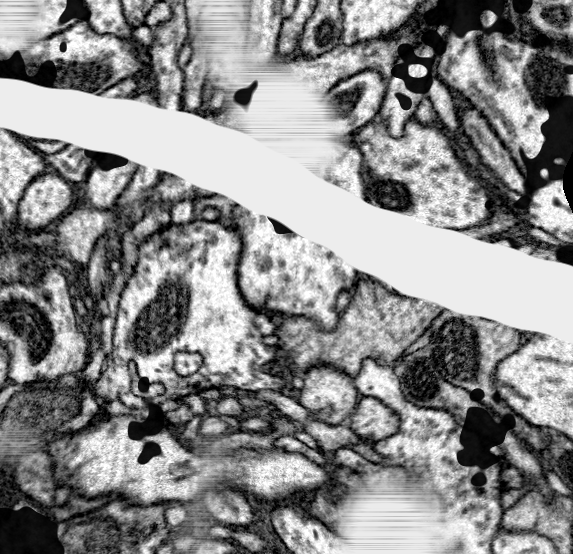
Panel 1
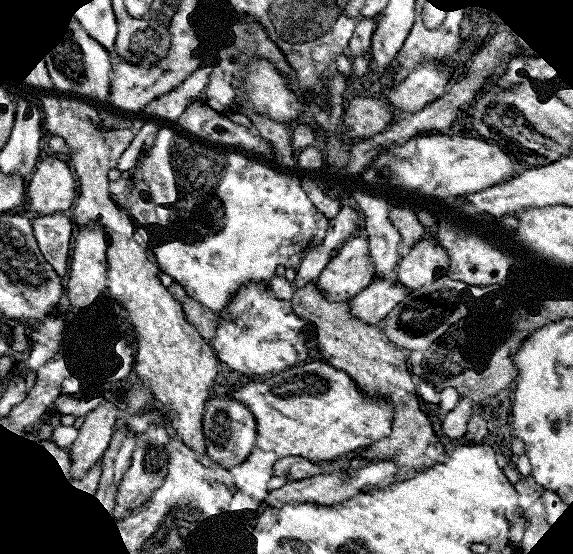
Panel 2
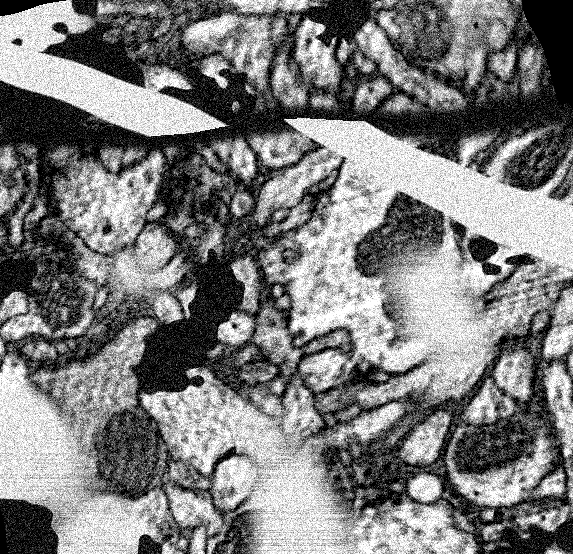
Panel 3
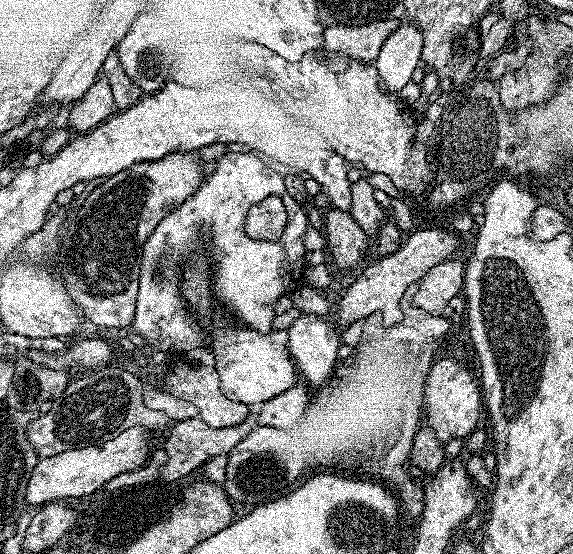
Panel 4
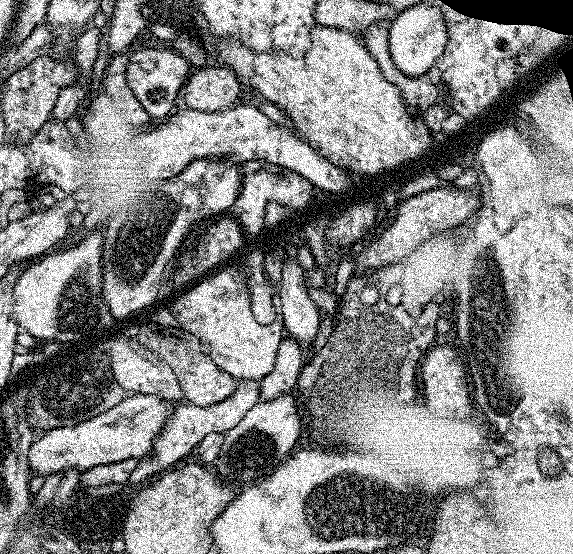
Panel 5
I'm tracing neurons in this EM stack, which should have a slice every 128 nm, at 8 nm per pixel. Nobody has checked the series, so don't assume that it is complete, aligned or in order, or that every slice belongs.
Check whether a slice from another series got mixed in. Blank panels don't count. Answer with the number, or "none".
none

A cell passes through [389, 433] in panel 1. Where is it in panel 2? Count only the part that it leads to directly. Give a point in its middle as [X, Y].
[425, 262]

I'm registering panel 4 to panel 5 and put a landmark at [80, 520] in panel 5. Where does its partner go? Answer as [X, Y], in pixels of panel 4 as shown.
[83, 529]

